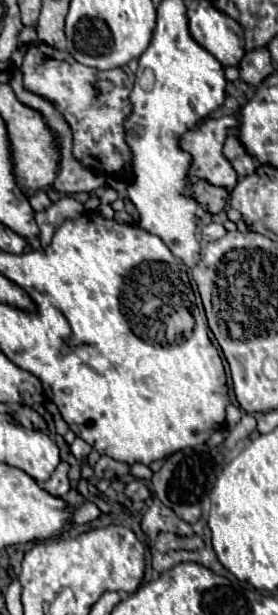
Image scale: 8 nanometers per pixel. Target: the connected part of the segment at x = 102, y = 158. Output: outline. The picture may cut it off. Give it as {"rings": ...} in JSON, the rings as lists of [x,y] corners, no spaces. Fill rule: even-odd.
{"rings":[[[36,43],[30,45],[22,63],[24,87],[36,95],[52,101],[64,119],[70,123],[74,133],[74,157],[98,171],[108,175],[118,175],[122,179],[130,177],[132,153],[124,141],[124,119],[130,115],[132,105],[128,103],[128,91],[132,91],[132,81],[122,69],[100,71],[84,67],[68,51],[58,51],[50,45]]]}

